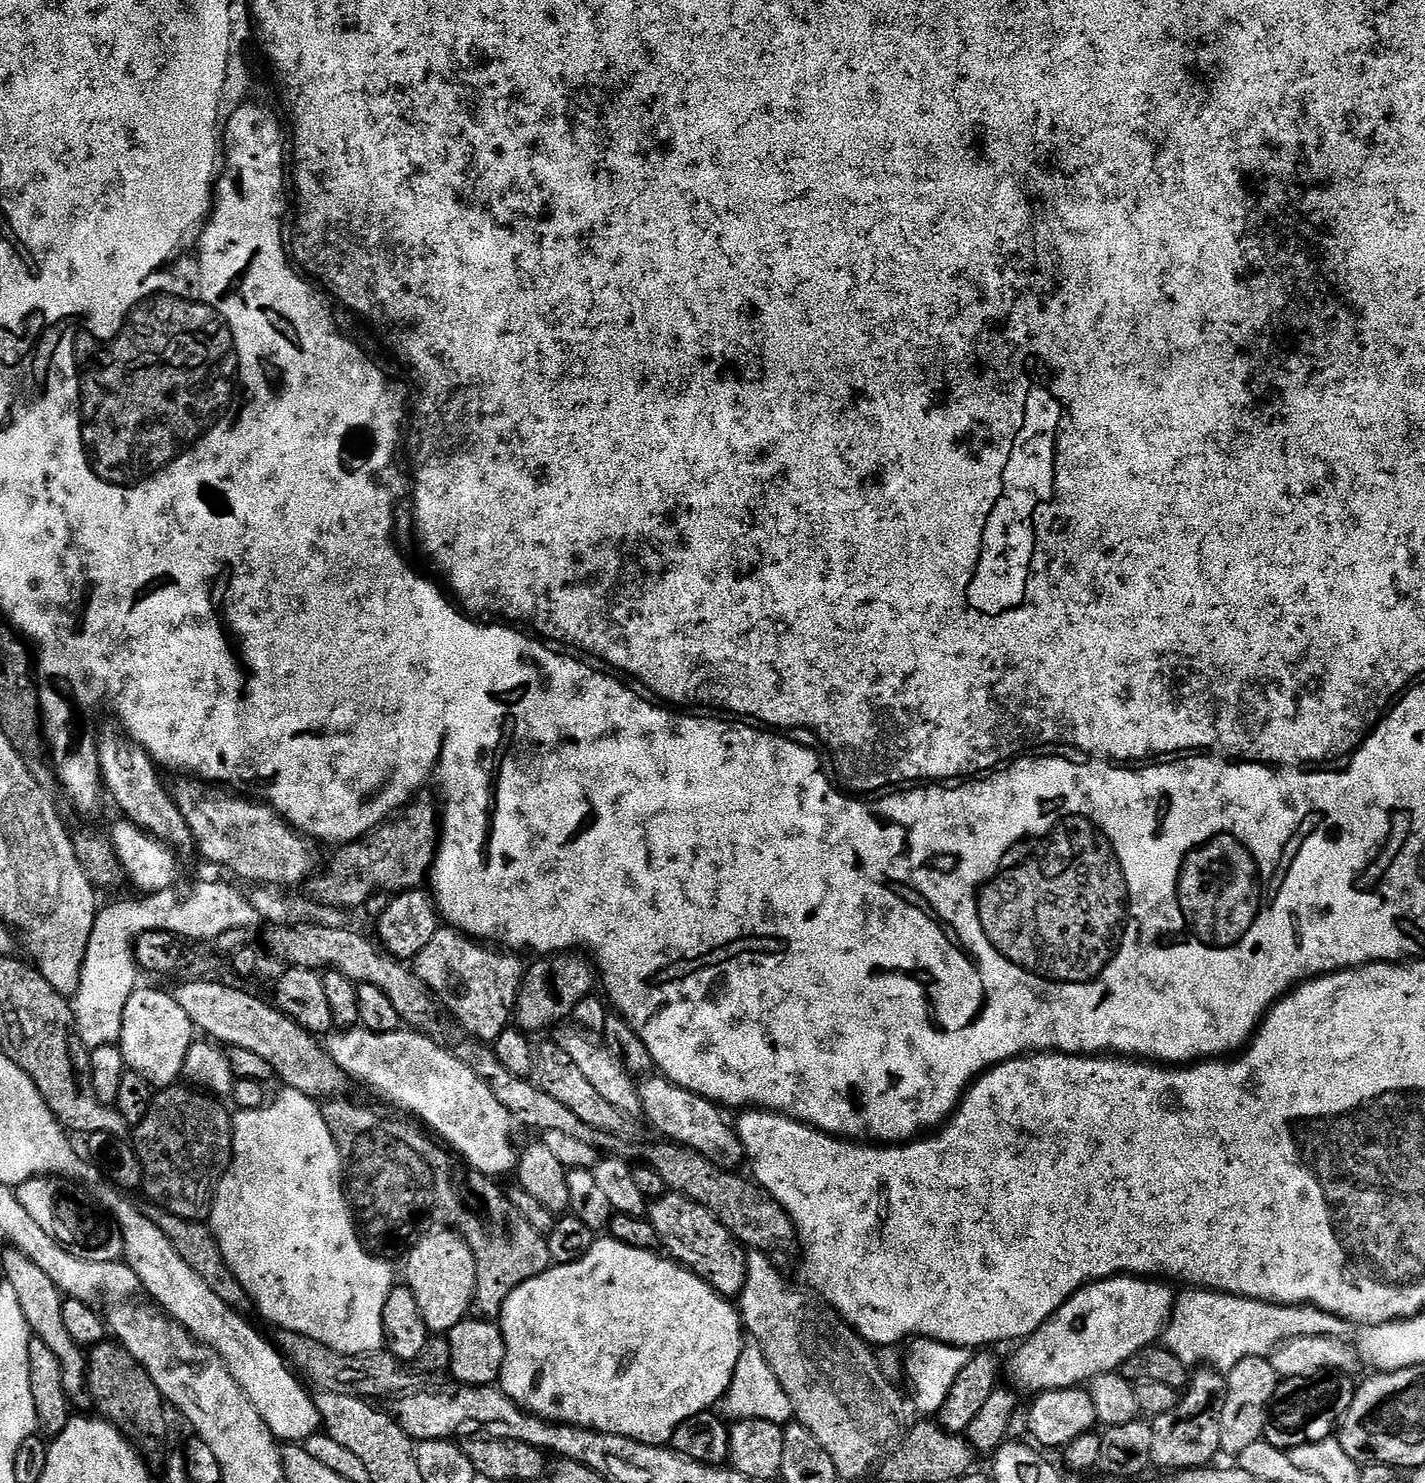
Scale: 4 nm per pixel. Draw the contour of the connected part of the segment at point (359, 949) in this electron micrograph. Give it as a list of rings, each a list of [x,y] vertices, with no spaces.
[[[301,922],[295,926],[291,924],[274,924],[263,929],[263,947],[278,957],[289,968],[305,968],[311,972],[327,970],[350,978],[354,983],[374,986],[382,990],[390,1002],[394,1002],[394,1010],[398,1010],[401,1021],[413,1032],[423,1032],[425,1036],[440,1038],[444,1032],[445,1013],[435,996],[429,992],[425,984],[416,977],[415,971],[407,963],[393,959],[373,940],[367,940],[360,932],[354,932],[345,926],[333,926],[331,924],[317,924],[315,922]]]

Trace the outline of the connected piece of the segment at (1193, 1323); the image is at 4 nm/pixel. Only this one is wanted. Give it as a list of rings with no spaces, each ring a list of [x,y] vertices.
[[[1184,1290],[1176,1298],[1172,1316],[1162,1337],[1163,1347],[1189,1366],[1215,1368],[1227,1374],[1242,1358],[1271,1357],[1279,1344],[1294,1338],[1311,1336],[1347,1337],[1350,1325],[1306,1304],[1268,1304],[1265,1300],[1251,1300],[1245,1296],[1231,1296],[1228,1292],[1211,1290]]]

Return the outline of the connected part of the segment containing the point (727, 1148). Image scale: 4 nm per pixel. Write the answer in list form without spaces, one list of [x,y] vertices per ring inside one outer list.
[[[659,1074],[643,1077],[639,1081],[638,1089],[643,1119],[648,1119],[664,1135],[661,1137],[665,1141],[691,1148],[693,1152],[704,1156],[720,1168],[736,1170],[739,1169],[740,1163],[745,1163],[744,1147],[736,1137],[735,1127],[729,1121],[728,1124],[724,1121],[725,1113],[711,1100],[707,1100],[704,1096],[695,1096]]]

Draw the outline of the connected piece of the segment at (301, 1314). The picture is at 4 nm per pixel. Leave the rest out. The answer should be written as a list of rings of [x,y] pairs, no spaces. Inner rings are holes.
[[[284,1088],[273,1104],[233,1115],[232,1165],[212,1197],[210,1227],[224,1265],[248,1291],[248,1300],[256,1303],[257,1310],[277,1324],[277,1329],[306,1334],[330,1350],[351,1356],[385,1347],[382,1310],[386,1310],[386,1298],[396,1284],[394,1272],[386,1261],[371,1256],[360,1245],[362,1236],[344,1197],[344,1161],[317,1101]]]

